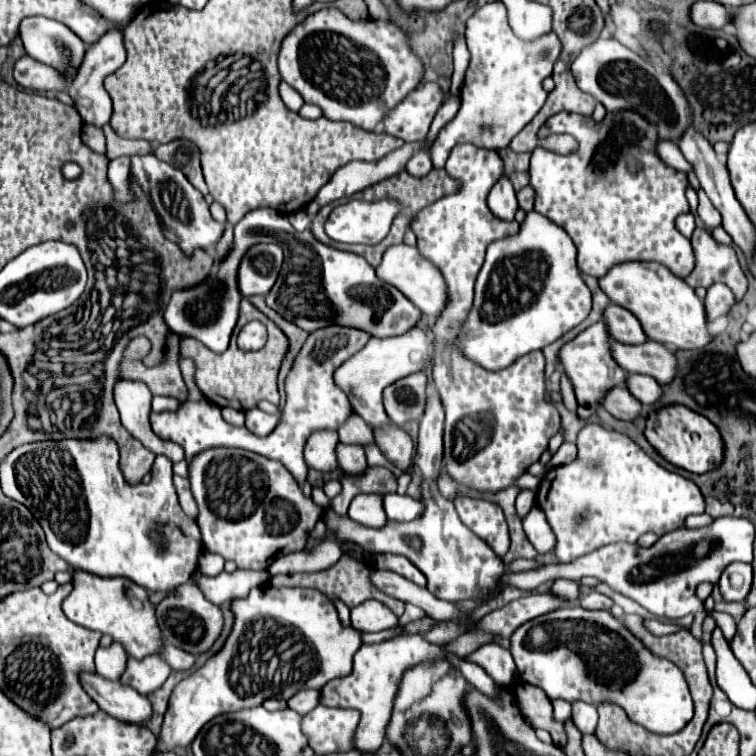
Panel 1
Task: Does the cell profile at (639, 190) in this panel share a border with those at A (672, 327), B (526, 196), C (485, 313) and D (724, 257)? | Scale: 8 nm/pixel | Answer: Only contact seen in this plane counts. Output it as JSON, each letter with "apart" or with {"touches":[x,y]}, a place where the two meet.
{"A":{"touches":[646,261]},"B":{"touches":[533,196]},"C":{"touches":[565,233]},"D":{"touches":[694,258]}}

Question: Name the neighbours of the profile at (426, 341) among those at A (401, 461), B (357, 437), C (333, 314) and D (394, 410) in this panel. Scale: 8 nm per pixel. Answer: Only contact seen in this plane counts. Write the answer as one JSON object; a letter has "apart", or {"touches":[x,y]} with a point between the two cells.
{"A":{"touches":[382,427]},"B":{"touches":[364,421]},"C":{"touches":[393,336]},"D":{"touches":[391,384]}}

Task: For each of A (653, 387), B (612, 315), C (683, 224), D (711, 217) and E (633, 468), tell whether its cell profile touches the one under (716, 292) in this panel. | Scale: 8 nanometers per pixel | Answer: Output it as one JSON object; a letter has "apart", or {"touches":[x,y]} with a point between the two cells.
{"A":"apart","B":"apart","C":"apart","D":"apart","E":"apart"}

